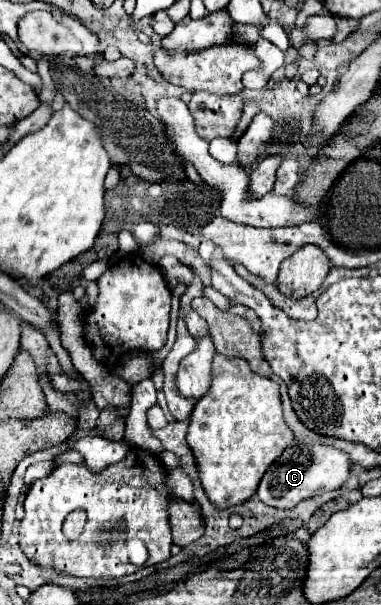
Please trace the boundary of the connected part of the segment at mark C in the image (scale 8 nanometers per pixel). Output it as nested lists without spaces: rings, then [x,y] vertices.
[[[306,444],[302,448],[292,446],[284,450],[284,454],[268,468],[264,478],[260,480],[256,494],[266,506],[290,510],[300,500],[308,500],[324,492],[338,490],[348,480],[348,474],[350,474],[350,458],[344,452],[320,444]]]

